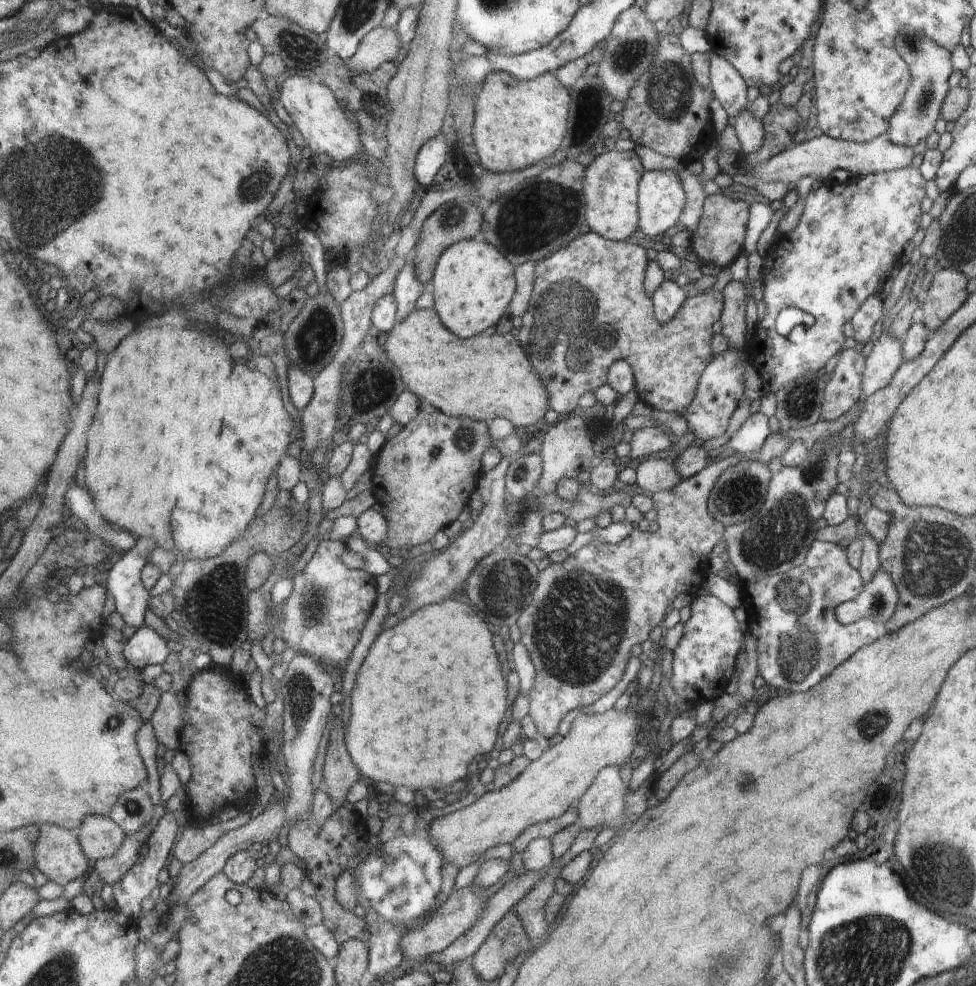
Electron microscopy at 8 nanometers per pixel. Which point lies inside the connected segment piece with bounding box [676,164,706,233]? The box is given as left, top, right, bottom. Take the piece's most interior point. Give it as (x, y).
(695, 196)

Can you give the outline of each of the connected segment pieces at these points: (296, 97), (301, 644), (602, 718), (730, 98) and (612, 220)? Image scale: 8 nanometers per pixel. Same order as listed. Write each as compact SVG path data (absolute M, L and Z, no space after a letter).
M309 73L290 75L281 86L280 98L294 126L304 137L305 144L316 155L326 154L334 164L351 162L364 151L360 142L360 130L356 122L356 111L342 108L328 86L312 79Z
M322 540L305 568L293 575L292 591L282 602L282 614L277 621L282 629L282 640L286 647L292 648L296 656L310 656L327 672L341 674L340 666L344 669L350 663L352 650L362 634L364 622L376 600L375 576L362 570L348 568L342 564L340 554L346 551L344 541Z
M635 699L626 712L612 707L603 714L578 714L568 734L552 742L546 752L538 760L531 761L525 772L508 786L485 791L466 808L434 819L425 837L434 843L446 863L462 870L477 861L488 849L498 844L512 844L528 826L562 816L564 808L570 808L580 794L586 793L603 769L608 766L620 768L624 758L632 754L634 736L638 730L636 712L641 711Z
M716 51L708 52L710 68L710 84L714 97L722 104L728 116L738 116L744 108L747 108L748 86L742 75L726 58L716 54Z
M608 151L586 166L582 178L585 196L585 229L611 241L624 241L639 228L639 182L646 172L634 151Z

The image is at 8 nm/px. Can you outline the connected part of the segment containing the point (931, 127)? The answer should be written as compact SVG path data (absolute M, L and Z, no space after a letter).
M906 26L898 32L895 49L908 65L910 84L904 94L904 100L890 118L889 130L886 130L885 135L892 144L913 148L920 146L920 142L924 142L932 132L936 132L936 122L943 118L943 104L952 90L952 74L956 74L956 69L952 66L952 53L912 27Z

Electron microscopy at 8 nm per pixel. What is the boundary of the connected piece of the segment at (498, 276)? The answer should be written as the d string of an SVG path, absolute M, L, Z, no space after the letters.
M470 239L452 245L439 258L438 268L430 280L433 308L444 318L443 325L460 338L474 337L494 326L508 310L514 296L514 270L508 258L486 241Z

